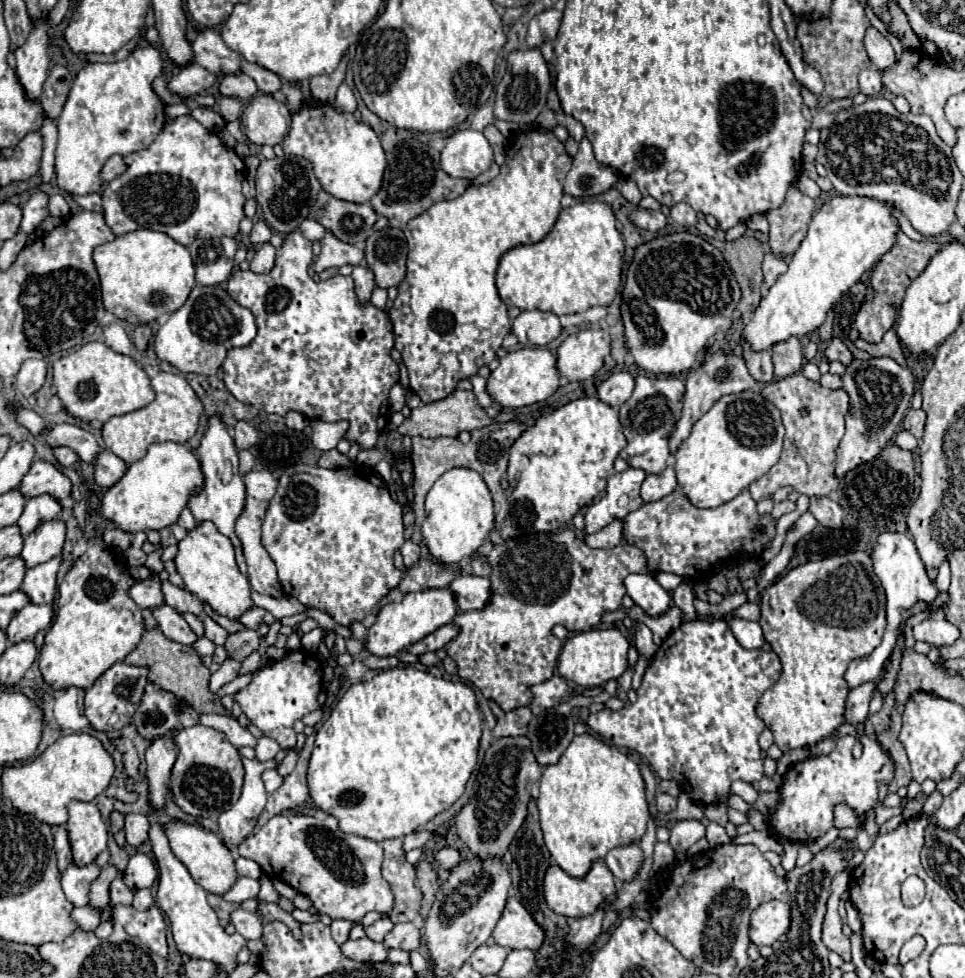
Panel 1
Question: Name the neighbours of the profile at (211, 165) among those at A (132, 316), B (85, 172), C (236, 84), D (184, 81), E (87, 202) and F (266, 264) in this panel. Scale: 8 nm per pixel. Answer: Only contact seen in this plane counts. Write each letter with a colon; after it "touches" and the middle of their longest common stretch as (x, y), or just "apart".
A: touches (156, 231)
B: touches (148, 144)
C: apart
D: apart
E: touches (101, 201)
F: apart

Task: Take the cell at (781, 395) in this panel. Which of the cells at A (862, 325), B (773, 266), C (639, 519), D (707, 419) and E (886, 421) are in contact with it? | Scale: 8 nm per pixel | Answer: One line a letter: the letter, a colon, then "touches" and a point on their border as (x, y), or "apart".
A: apart
B: apart
C: touches (752, 496)
D: touches (783, 437)
E: touches (843, 434)

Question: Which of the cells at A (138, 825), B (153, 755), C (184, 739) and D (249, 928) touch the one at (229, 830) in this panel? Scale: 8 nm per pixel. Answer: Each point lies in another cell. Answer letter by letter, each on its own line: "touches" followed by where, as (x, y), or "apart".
A: apart
B: apart
C: touches (240, 792)
D: apart

